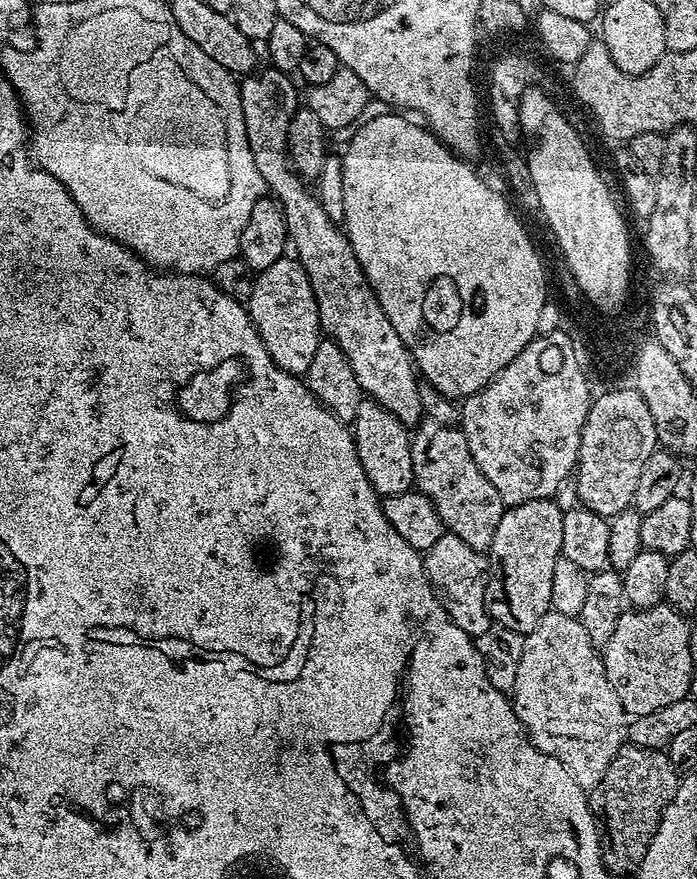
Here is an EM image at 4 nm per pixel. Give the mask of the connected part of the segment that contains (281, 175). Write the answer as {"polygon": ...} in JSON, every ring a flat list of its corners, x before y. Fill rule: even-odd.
{"polygon":[[271,66,262,68,245,75,239,81,242,118,246,122,246,138,250,142,250,154,254,154,254,162,258,165,265,185,270,189,280,209,284,211,288,238,291,247,293,249,296,247,295,259,299,260,306,270,306,278,318,302,320,331,337,344,342,354,346,354,350,362,350,370,354,370,354,378,358,378,361,393,375,400,377,404,386,406,386,410,390,410,390,414,394,414,394,418,401,420,405,426,415,426,420,423,424,411,422,402,418,402,418,386,421,381,418,379,412,356,408,353,408,348,402,342,402,338,398,338,398,330,394,330,390,318,386,318,343,227,330,220,329,215,320,205,317,193,311,187,308,189,304,185,307,184,305,177,292,167,292,158,288,155,288,131,290,130,290,118,296,113,298,107,296,88,292,85,293,77]]}

